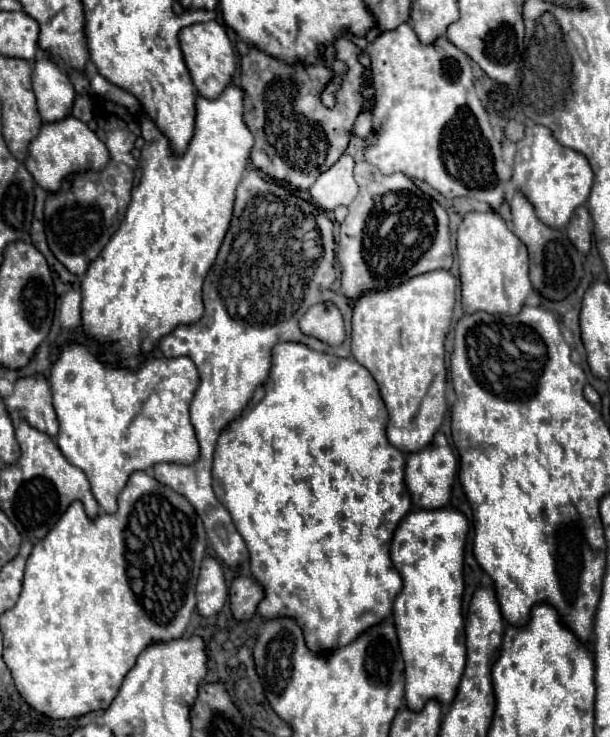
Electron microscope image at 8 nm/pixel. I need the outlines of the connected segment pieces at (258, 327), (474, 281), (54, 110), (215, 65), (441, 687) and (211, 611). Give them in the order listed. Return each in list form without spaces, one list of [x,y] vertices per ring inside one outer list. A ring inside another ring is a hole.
[[[247,171],[245,177],[241,179],[237,187],[237,197],[235,197],[235,211],[233,211],[233,221],[231,227],[225,235],[225,241],[219,249],[217,261],[211,267],[207,279],[205,279],[205,315],[193,323],[193,325],[181,325],[173,333],[165,335],[159,341],[159,347],[165,357],[189,357],[199,369],[201,383],[195,391],[195,397],[191,401],[191,423],[195,427],[199,447],[201,447],[201,457],[193,465],[175,465],[175,463],[161,463],[153,467],[153,475],[157,481],[163,485],[171,487],[179,495],[183,495],[191,505],[195,507],[197,515],[203,519],[203,525],[207,529],[207,537],[213,545],[213,551],[217,559],[221,559],[225,565],[233,567],[239,563],[245,563],[249,559],[247,547],[243,537],[237,533],[231,515],[227,509],[213,497],[211,489],[211,465],[213,465],[213,453],[217,439],[221,431],[225,431],[225,425],[241,417],[241,413],[247,409],[253,391],[265,383],[269,377],[271,369],[271,351],[277,343],[303,343],[315,351],[321,353],[331,353],[337,357],[351,357],[349,343],[351,343],[351,305],[345,297],[339,293],[331,291],[331,285],[335,281],[335,237],[333,237],[333,223],[325,217],[323,211],[313,207],[311,203],[295,197],[281,185],[273,185],[273,181],[263,179],[259,171]],[[331,301],[335,307],[339,307],[343,319],[345,319],[345,341],[339,347],[329,347],[313,337],[307,337],[299,331],[299,317],[305,315],[305,311],[317,303]]]
[[[467,213],[457,231],[461,265],[461,295],[465,313],[485,311],[491,315],[517,315],[533,291],[529,281],[527,247],[495,213]]]
[[[51,59],[37,61],[33,69],[33,91],[43,123],[55,123],[69,117],[75,89],[69,77]]]
[[[207,21],[207,23],[195,23],[189,25],[185,29],[181,29],[179,33],[179,41],[181,41],[181,51],[185,57],[185,65],[191,73],[193,85],[197,89],[197,93],[205,99],[217,99],[227,85],[231,85],[233,75],[237,71],[237,59],[235,59],[235,51],[233,45],[227,37],[227,31],[221,23],[217,21]]]
[[[455,509],[411,511],[399,523],[391,541],[391,559],[403,579],[403,589],[393,603],[393,623],[405,661],[405,703],[413,711],[429,699],[451,705],[465,669],[461,597],[467,529],[465,515]]]
[[[205,557],[197,581],[197,611],[201,617],[217,615],[227,601],[227,585],[221,565],[213,557]]]

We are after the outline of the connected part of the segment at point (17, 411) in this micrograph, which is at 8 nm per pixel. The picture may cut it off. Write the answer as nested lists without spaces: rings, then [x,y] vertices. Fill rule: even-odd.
[[[43,375],[17,379],[15,393],[5,399],[7,413],[13,419],[25,419],[31,427],[49,437],[59,433],[59,421],[51,403],[51,389]]]

